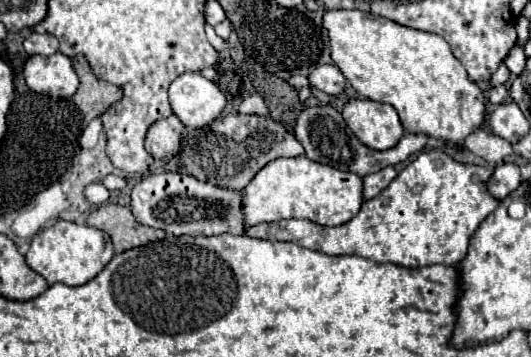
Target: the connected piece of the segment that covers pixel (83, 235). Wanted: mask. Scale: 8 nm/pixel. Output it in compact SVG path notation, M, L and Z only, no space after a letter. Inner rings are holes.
M56 221L54 225L40 231L26 253L26 263L40 273L48 285L64 283L64 285L84 285L90 279L94 279L106 263L114 257L114 245L110 241L110 235L94 229L90 225L78 225L72 221Z

